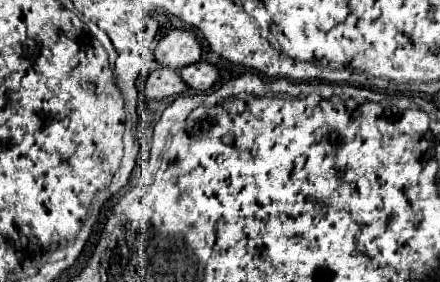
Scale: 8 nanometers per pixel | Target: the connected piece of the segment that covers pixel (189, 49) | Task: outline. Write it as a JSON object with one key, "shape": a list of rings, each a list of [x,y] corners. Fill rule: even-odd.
{"shape":[[[174,28],[158,42],[154,54],[156,54],[156,60],[162,62],[164,66],[178,70],[182,66],[198,62],[202,56],[202,50],[194,30]]]}

